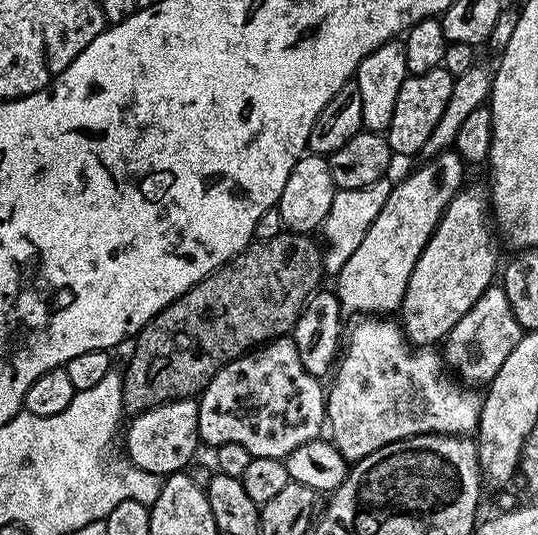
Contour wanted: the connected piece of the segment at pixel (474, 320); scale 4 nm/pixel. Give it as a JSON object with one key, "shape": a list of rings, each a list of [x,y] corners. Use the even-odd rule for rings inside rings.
{"shape":[[[493,286],[487,288],[470,306],[470,310],[448,332],[443,341],[444,356],[452,364],[460,367],[460,372],[468,380],[484,380],[491,382],[494,374],[502,370],[502,362],[514,350],[514,346],[522,335],[522,329],[514,318],[514,310],[510,310],[510,302],[506,298],[503,287]]]}

